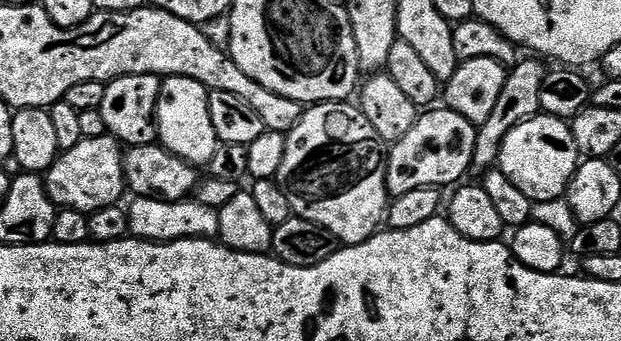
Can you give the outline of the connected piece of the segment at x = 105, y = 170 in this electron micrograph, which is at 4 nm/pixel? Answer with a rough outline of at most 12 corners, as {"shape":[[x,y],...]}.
{"shape":[[84,138],[46,171],[57,208],[93,214],[126,194],[124,150]]}

